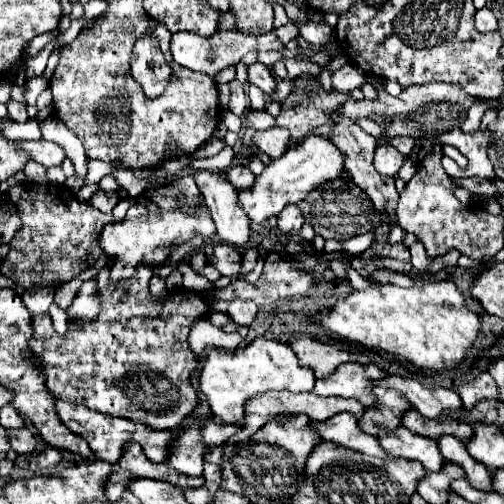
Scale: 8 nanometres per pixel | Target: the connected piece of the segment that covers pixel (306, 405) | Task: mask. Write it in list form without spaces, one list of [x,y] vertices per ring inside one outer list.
[[[263,393],[261,397],[253,397],[253,401],[249,401],[247,405],[247,417],[245,417],[241,425],[241,429],[231,437],[230,440],[241,443],[250,439],[265,423],[269,423],[271,419],[283,415],[307,415],[313,421],[327,421],[329,417],[349,411],[353,413],[357,419],[361,419],[361,415],[365,413],[365,407],[357,401],[357,399],[345,399],[345,397],[319,397],[315,393]]]

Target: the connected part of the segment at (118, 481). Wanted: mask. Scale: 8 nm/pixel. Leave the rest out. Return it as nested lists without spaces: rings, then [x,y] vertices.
[[[129,443],[125,447],[123,457],[115,463],[109,485],[105,487],[105,493],[109,493],[109,501],[113,501],[113,503],[121,501],[121,495],[127,491],[129,481],[141,479],[141,477],[169,481],[183,489],[195,489],[195,487],[205,485],[205,477],[187,477],[187,475],[171,469],[171,465],[167,465],[167,463],[161,463],[161,465],[153,463],[145,457],[143,449],[137,443]]]

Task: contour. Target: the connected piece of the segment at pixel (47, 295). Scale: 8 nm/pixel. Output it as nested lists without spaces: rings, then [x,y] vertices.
[[[27,289],[23,294],[23,303],[33,315],[37,315],[37,313],[47,313],[53,297],[55,297],[53,289],[41,289],[41,291]]]

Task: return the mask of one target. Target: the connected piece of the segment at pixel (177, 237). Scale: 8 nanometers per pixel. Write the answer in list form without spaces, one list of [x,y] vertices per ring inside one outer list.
[[[203,205],[197,209],[199,215],[189,215],[185,211],[173,209],[173,211],[159,211],[159,215],[145,215],[145,217],[133,217],[133,219],[123,219],[123,221],[113,221],[107,223],[103,233],[101,233],[101,249],[109,257],[117,257],[115,267],[111,269],[111,277],[125,279],[129,273],[133,273],[135,265],[145,261],[145,263],[159,263],[167,259],[171,247],[191,239],[195,233],[201,233],[205,239],[215,233],[213,219],[209,217],[209,209]]]

